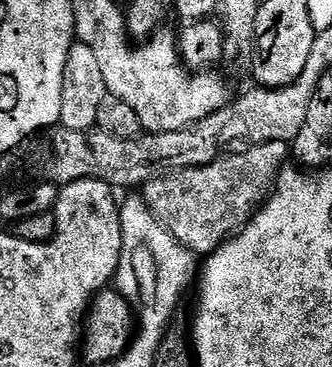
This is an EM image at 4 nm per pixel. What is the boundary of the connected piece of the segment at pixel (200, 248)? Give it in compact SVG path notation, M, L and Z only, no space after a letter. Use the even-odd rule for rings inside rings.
M287 141L251 145L242 150L242 153L218 155L203 167L166 171L143 187L145 202L155 219L195 255L211 254L241 232L245 222L251 221L264 205L291 157L291 145Z

